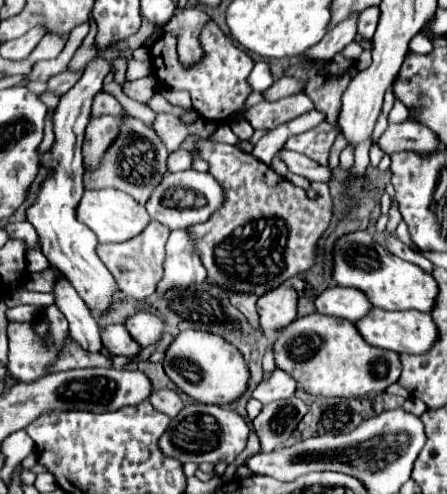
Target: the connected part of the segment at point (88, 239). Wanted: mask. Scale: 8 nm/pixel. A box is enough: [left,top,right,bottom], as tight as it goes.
[28,56,120,316]

